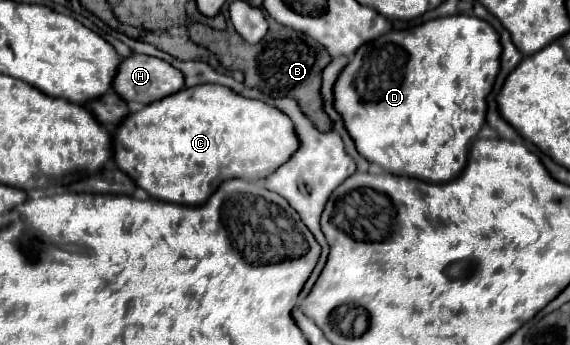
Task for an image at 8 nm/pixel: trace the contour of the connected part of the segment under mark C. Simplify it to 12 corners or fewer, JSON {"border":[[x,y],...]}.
{"border":[[225,86],[183,88],[113,132],[149,196],[203,204],[299,148],[293,122]]}

